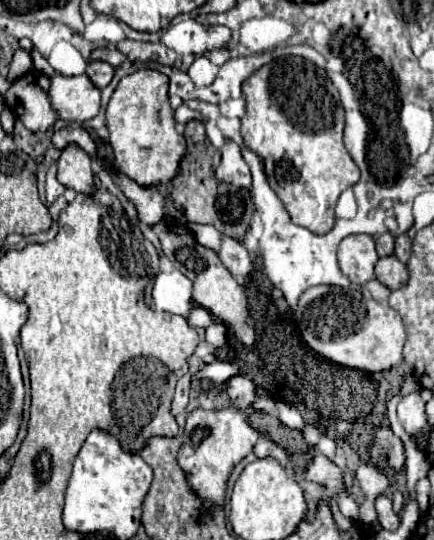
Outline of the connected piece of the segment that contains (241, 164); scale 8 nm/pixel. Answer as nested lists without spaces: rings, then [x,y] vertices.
[[[226,140],[220,152],[222,152],[222,162],[216,170],[216,178],[242,188],[250,188],[250,170],[240,154],[240,146],[236,142]]]

